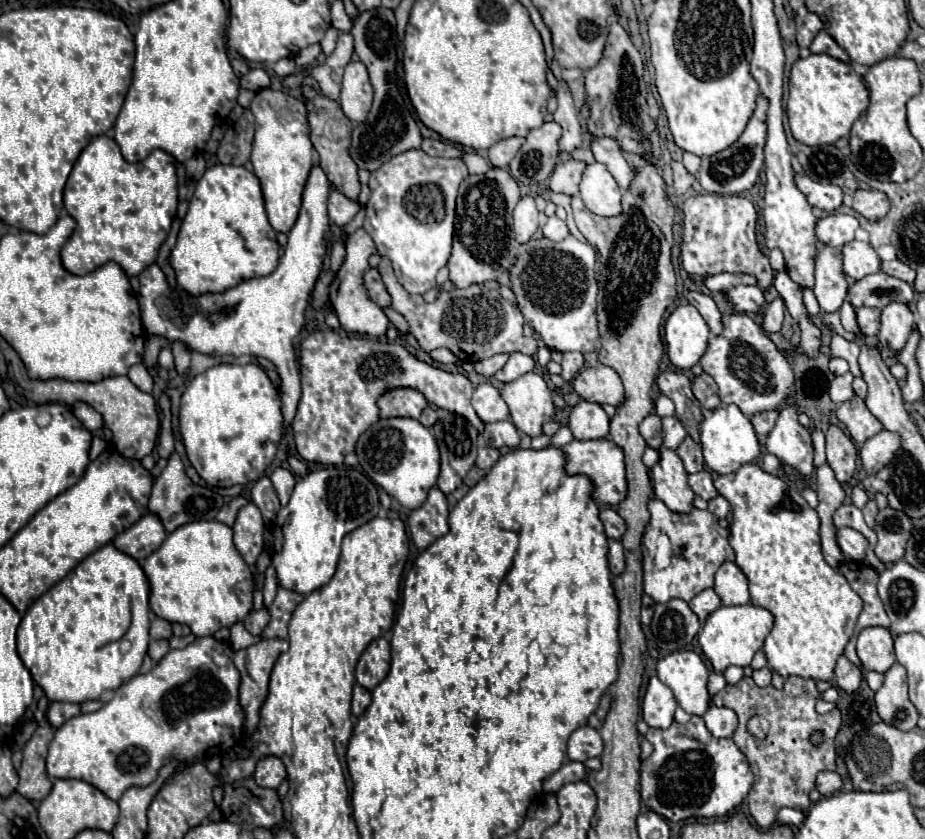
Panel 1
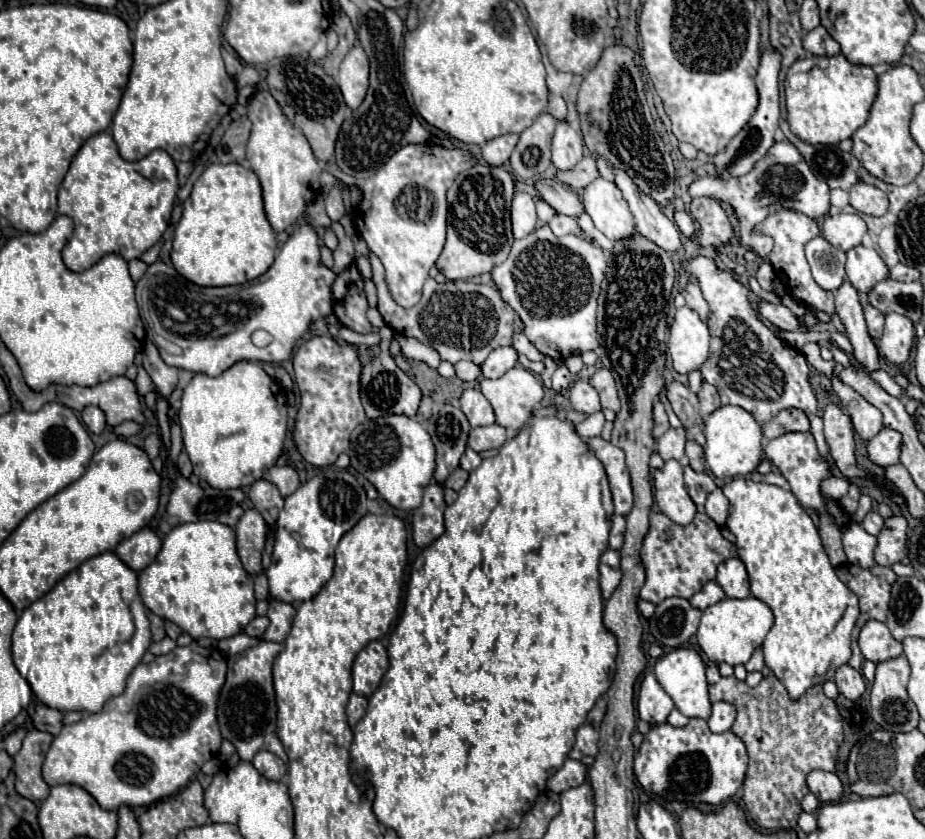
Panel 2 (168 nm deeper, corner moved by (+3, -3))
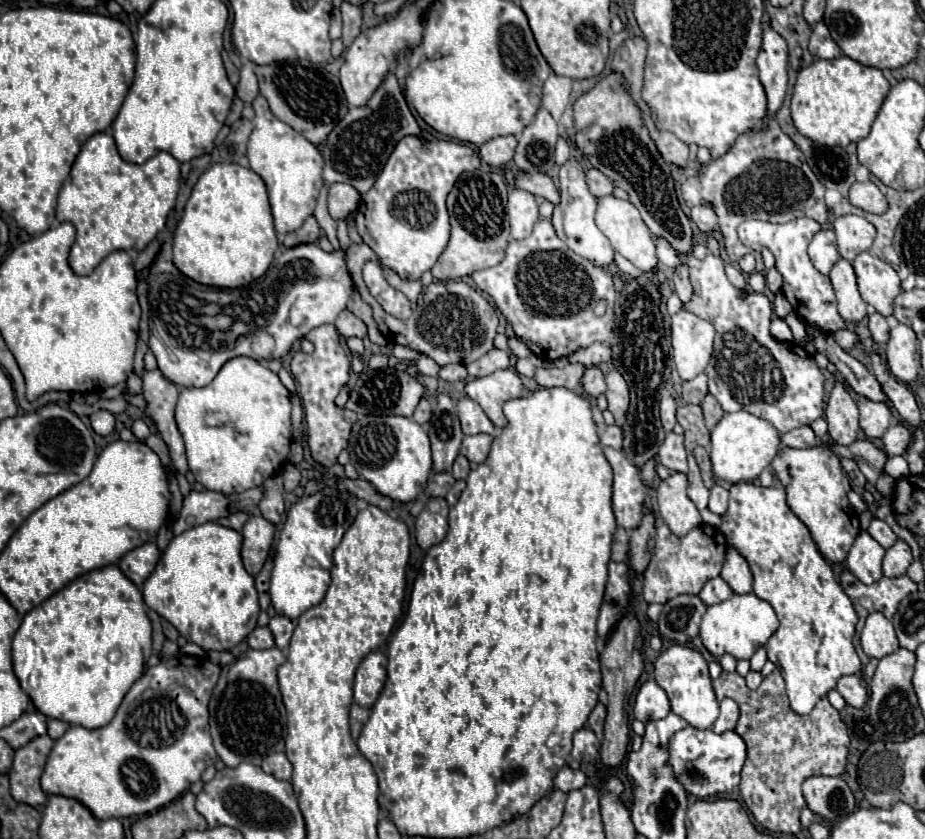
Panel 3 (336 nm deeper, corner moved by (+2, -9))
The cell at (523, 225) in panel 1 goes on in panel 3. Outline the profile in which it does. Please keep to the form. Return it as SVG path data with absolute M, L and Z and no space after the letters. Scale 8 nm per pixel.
M514 188L508 198L508 218L512 228L512 238L522 240L530 236L534 224L538 222L538 204L534 196L526 190Z

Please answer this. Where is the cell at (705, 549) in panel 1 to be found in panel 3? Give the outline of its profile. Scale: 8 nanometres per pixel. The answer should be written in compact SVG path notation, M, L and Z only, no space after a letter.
M658 524L652 560L644 572L644 600L648 604L652 602L666 604L668 600L680 594L692 596L698 594L708 580L720 576L724 554L726 554L726 540L722 532L714 526L700 524L680 538L674 536L666 524Z

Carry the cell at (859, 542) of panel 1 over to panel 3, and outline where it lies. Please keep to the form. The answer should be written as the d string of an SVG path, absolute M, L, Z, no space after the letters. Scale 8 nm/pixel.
M860 532L846 556L846 566L860 582L872 584L882 578L880 562L884 552L886 550L868 532Z

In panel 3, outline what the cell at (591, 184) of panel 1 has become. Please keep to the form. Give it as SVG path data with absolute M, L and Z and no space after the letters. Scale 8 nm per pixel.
M612 194L598 198L596 224L604 232L604 236L610 240L614 250L618 250L624 258L628 258L636 268L652 270L654 266L658 266L658 258L656 258L656 252L654 252L654 242L652 242L650 230L646 228L644 220L640 218L640 212L628 200L620 200Z

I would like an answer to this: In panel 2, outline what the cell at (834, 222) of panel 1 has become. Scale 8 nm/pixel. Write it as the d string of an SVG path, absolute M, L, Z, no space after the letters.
M859 214L827 216L821 230L825 240L843 252L861 244L865 232L867 232L867 224Z

